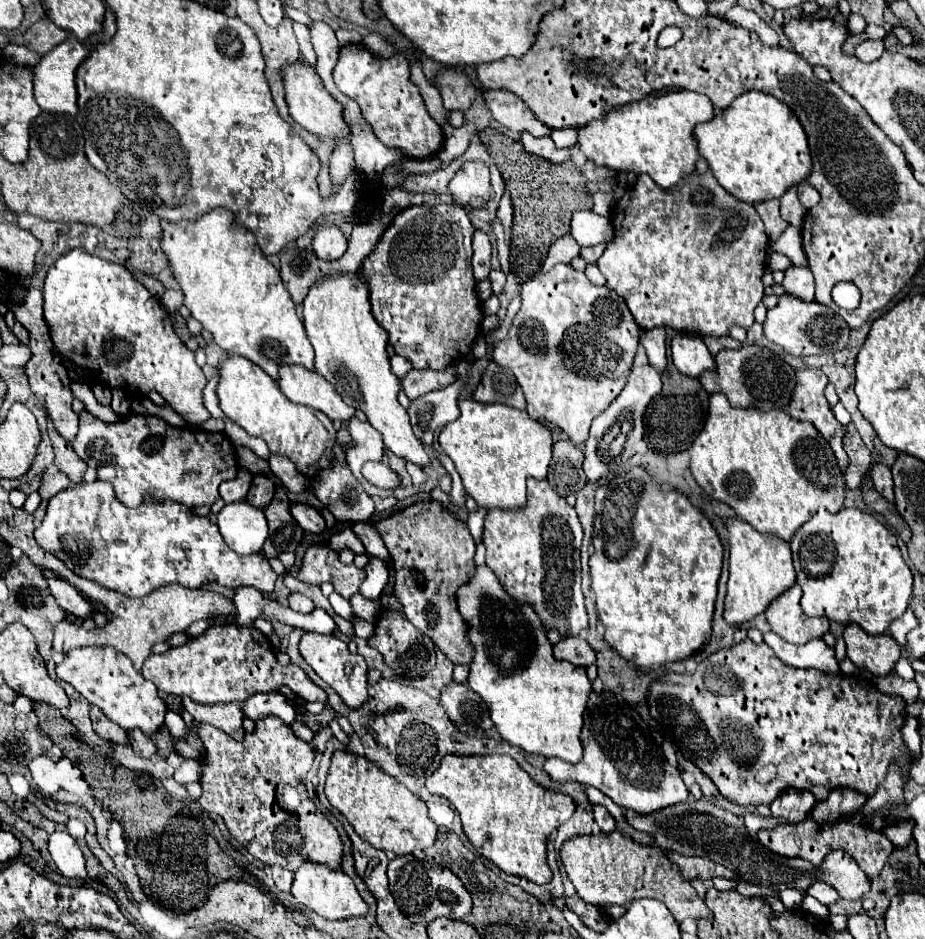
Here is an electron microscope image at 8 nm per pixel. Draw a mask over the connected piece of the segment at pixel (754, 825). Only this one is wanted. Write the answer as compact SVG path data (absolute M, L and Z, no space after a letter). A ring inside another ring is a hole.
M750 813L744 817L744 823L746 823L746 829L748 829L750 833L756 833L756 831L760 831L760 829L770 829L770 827L776 825L774 819L764 819L764 817L750 815Z

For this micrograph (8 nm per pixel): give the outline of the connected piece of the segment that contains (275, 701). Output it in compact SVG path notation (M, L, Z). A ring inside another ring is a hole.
M262 693L252 695L248 701L242 703L244 715L252 721L266 719L266 715L278 715L284 723L292 723L296 719L294 707L282 693Z

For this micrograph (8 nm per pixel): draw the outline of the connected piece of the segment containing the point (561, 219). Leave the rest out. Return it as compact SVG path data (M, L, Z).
M490 127L480 131L480 141L484 143L496 167L500 169L506 187L512 195L514 221L512 221L510 265L512 273L520 279L520 283L524 283L542 269L550 245L570 231L572 213L592 209L592 195L588 191L588 181L586 177L582 177L576 163L566 161L554 165L538 155L528 153L520 141L504 133L498 133Z

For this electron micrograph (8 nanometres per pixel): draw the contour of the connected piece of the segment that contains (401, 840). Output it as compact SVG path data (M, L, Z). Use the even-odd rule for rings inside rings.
M336 751L326 779L326 797L366 843L390 855L408 855L416 849L428 849L436 841L436 823L428 817L426 803L366 757Z

